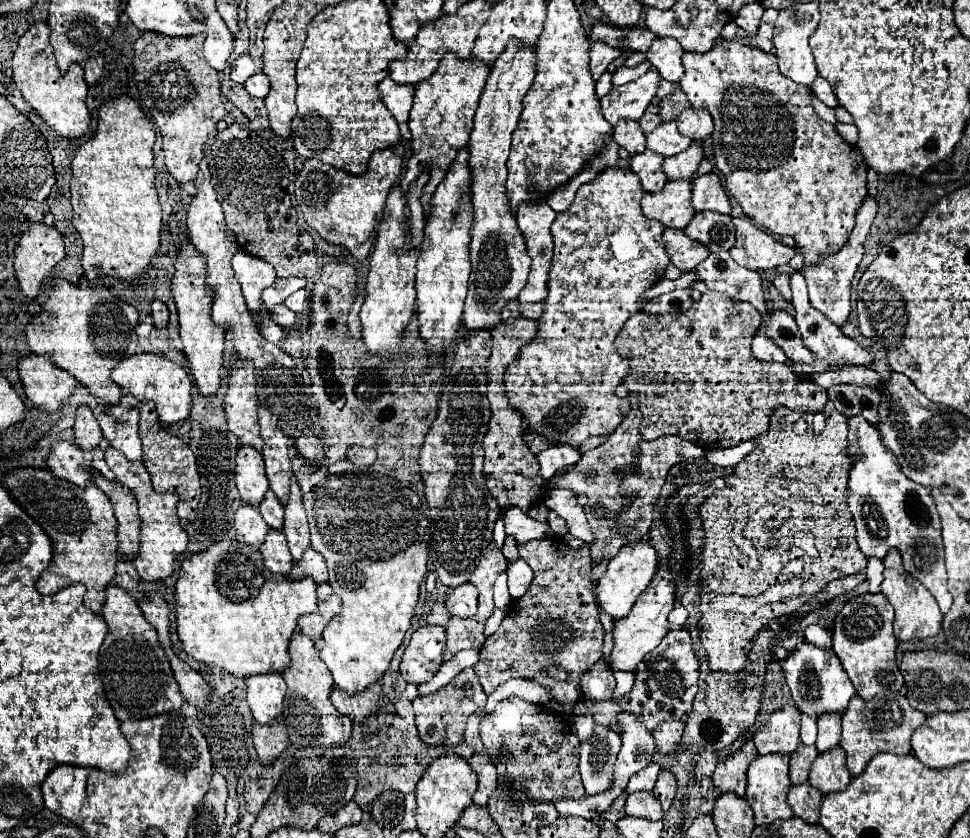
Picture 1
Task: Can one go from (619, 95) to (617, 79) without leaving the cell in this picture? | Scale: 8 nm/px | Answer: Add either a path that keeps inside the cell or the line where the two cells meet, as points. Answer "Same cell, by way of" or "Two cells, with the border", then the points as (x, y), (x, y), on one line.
Two cells, with the border (613, 85), (622, 86), (628, 82), (633, 82), (642, 74), (645, 74), (651, 66)

